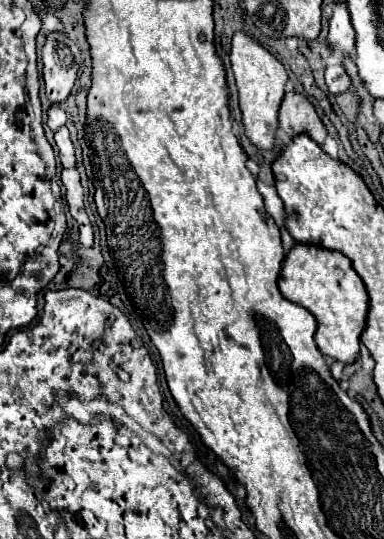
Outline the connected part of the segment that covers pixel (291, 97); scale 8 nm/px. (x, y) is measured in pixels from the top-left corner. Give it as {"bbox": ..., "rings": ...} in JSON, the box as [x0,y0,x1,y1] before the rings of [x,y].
{"bbox":[279,91,327,145],"rings":[[[295,91],[285,93],[281,109],[279,109],[279,127],[287,135],[287,139],[299,135],[299,133],[309,133],[319,145],[323,145],[327,137],[327,129],[321,123],[313,103]]]}

